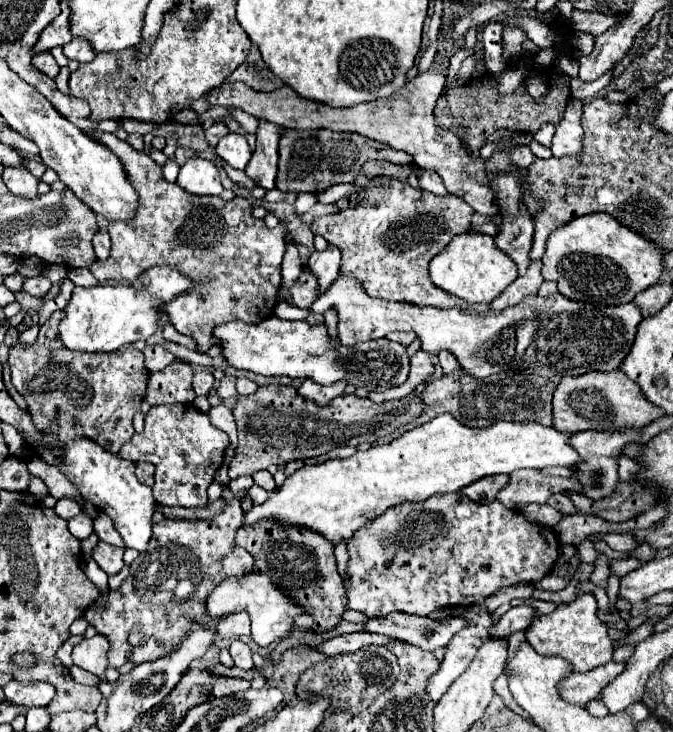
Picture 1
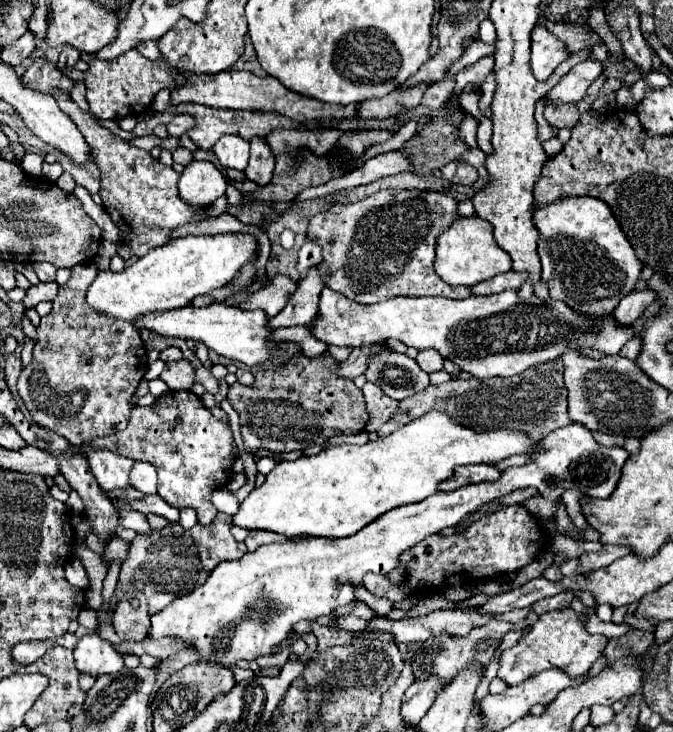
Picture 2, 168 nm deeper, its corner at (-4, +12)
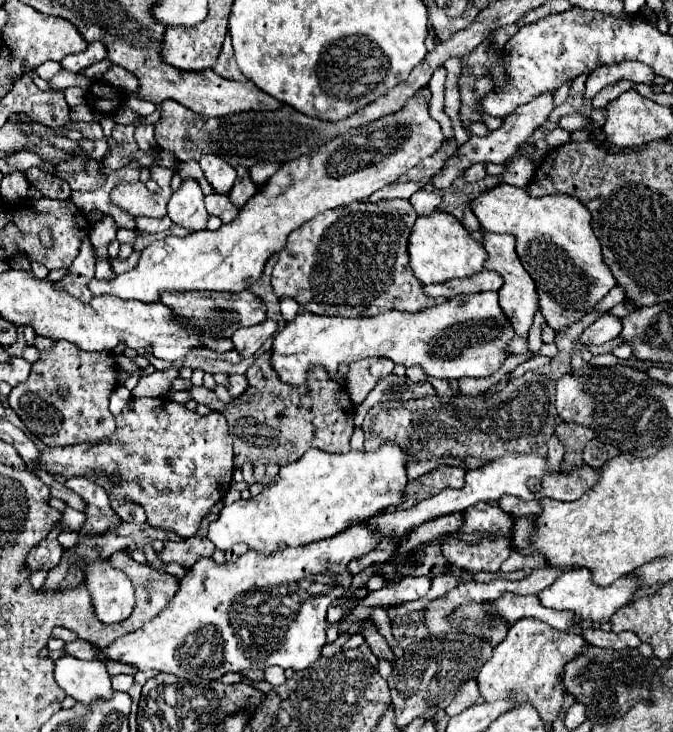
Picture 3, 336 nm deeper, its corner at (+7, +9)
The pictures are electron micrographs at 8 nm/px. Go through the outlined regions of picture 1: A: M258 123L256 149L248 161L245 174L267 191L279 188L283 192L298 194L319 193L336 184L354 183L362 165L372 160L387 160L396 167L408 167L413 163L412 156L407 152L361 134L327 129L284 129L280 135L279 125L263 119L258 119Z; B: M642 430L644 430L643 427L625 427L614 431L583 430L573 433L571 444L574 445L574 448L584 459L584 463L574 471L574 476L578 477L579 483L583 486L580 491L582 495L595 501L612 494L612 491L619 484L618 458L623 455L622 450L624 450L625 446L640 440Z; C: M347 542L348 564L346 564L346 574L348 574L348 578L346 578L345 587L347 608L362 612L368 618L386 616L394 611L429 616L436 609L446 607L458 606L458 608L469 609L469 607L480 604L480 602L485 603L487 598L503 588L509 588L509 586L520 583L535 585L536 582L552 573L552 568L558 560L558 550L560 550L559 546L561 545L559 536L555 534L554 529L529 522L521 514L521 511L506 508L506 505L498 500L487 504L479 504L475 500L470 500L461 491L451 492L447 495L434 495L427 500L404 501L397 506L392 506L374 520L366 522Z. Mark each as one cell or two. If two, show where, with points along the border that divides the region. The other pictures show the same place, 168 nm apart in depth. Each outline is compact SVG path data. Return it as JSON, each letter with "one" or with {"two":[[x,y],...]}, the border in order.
{"A":{"two":[[281,135],[278,138],[275,187]]},"B":"one","C":"one"}

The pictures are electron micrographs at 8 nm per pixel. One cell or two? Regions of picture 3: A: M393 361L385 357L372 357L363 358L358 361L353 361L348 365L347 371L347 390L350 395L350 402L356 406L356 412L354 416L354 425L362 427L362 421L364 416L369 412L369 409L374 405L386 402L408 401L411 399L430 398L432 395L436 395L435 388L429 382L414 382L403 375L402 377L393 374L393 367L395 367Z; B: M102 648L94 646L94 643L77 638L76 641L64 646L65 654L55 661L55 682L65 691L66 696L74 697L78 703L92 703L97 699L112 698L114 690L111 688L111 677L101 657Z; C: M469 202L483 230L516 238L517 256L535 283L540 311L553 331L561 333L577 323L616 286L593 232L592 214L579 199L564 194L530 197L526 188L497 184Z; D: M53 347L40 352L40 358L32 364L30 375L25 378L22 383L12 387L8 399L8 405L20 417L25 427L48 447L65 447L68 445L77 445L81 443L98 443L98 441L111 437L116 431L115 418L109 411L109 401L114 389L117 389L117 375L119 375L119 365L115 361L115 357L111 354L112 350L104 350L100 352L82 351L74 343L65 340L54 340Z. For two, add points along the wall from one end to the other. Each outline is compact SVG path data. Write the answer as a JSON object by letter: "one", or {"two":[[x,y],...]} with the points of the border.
{"A":{"two":[[391,373],[386,374],[356,406]]},"B":{"two":[[65,654],[71,654],[84,659],[98,658]]},"C":"one","D":"one"}

